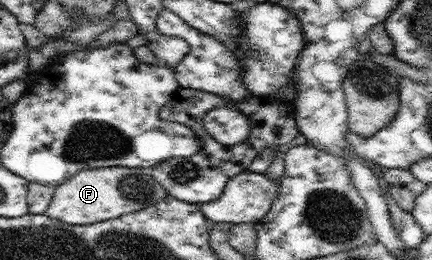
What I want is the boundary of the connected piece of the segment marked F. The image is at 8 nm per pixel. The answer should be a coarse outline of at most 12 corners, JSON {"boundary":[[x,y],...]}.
{"boundary":[[83,169],[45,214],[90,225],[156,205],[147,169]]}

